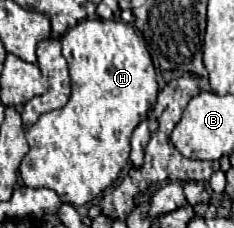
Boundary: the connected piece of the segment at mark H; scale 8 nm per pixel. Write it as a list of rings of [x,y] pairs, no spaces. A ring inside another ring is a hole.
[[[82,19],[76,27],[70,27],[64,35],[62,35],[62,53],[68,61],[68,69],[70,69],[70,79],[72,79],[72,95],[70,95],[70,101],[62,107],[62,109],[56,109],[56,111],[48,111],[48,113],[42,113],[40,119],[26,129],[26,139],[28,139],[28,145],[30,145],[30,151],[26,153],[26,157],[22,159],[22,165],[20,165],[20,177],[24,181],[24,185],[28,187],[46,187],[46,189],[52,189],[58,193],[60,201],[62,203],[70,203],[70,205],[86,205],[90,201],[94,201],[96,197],[100,197],[100,193],[104,189],[108,189],[120,175],[122,167],[126,165],[128,161],[128,155],[130,155],[130,135],[132,131],[138,127],[138,123],[142,123],[146,117],[148,117],[148,111],[150,107],[156,103],[156,95],[158,95],[158,81],[156,81],[156,69],[152,65],[152,59],[150,59],[150,53],[146,49],[145,40],[136,35],[135,28],[123,21],[115,21],[112,19]]]

